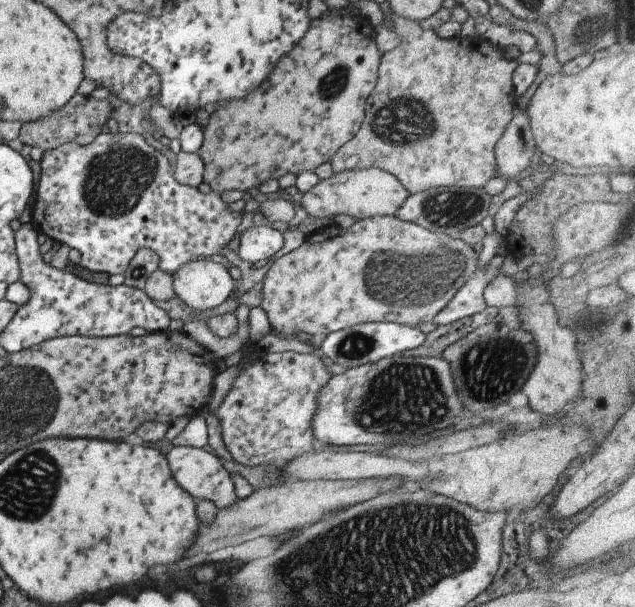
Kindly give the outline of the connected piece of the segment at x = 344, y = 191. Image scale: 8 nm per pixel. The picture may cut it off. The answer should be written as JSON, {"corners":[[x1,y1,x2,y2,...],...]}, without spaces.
{"corners":[[369,167,344,170,340,173,332,172,328,178,319,179,313,188,302,194,300,206,307,216,313,218,329,218,345,214,357,221,369,217,393,215,408,195,405,187,394,176,377,167]]}

